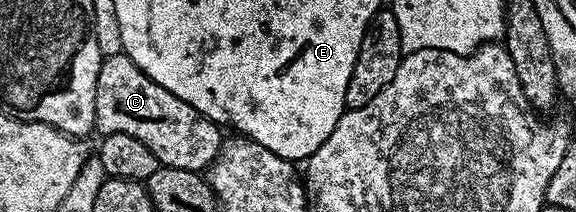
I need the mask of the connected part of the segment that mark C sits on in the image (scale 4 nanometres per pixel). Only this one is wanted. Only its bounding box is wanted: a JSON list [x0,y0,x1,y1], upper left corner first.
[94,53,221,172]

